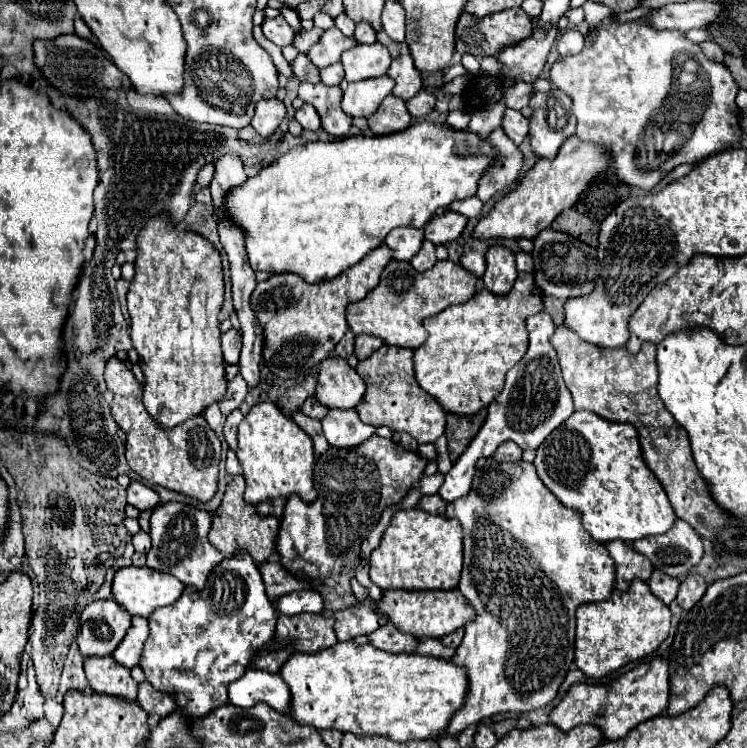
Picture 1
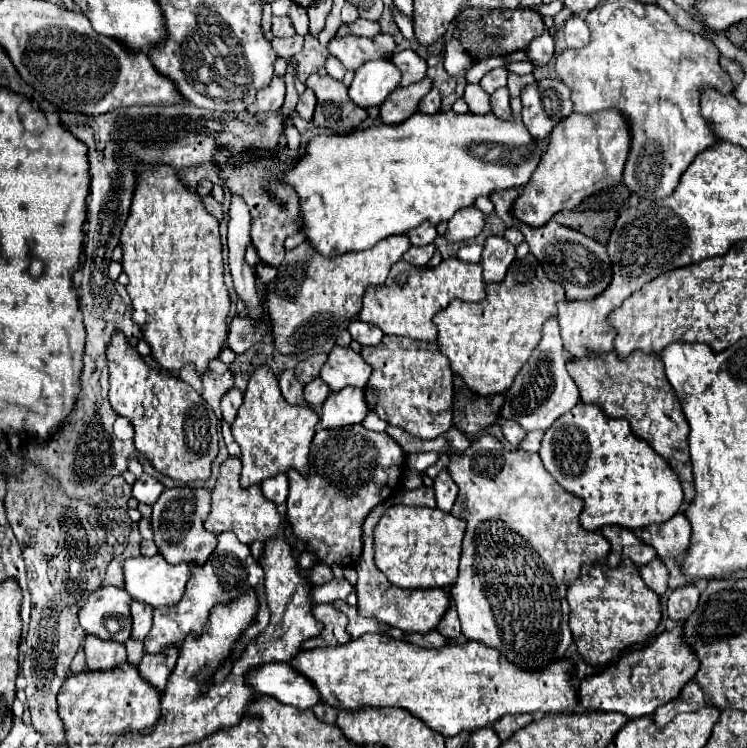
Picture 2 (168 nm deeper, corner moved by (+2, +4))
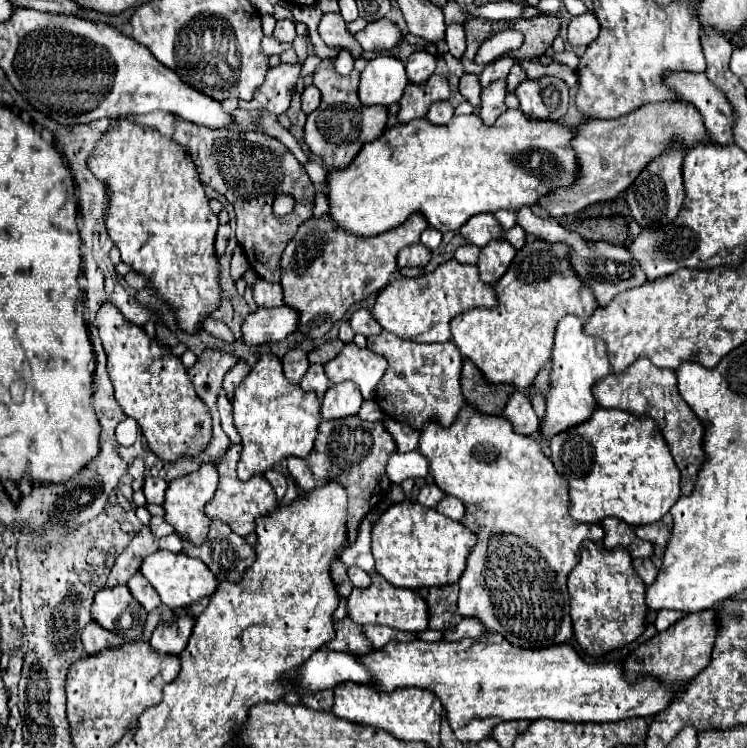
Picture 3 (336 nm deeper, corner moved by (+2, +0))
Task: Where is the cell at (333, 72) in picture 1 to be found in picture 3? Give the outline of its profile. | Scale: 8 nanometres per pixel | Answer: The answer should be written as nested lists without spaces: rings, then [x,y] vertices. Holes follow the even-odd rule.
[[[340,52],[336,58],[334,58],[334,70],[340,74],[340,76],[348,76],[352,72],[352,66],[354,66],[354,60],[348,52]]]

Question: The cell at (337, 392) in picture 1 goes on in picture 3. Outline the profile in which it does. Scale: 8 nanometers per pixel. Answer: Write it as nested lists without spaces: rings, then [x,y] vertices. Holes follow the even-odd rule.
[[[350,342],[336,358],[324,364],[324,370],[332,384],[352,380],[358,384],[362,396],[370,400],[376,392],[378,380],[386,370],[386,362],[382,356],[372,354],[368,348],[358,348],[354,342]]]

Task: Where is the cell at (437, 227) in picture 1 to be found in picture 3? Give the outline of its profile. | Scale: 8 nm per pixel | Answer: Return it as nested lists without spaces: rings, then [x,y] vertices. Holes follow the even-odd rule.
[[[476,214],[476,218],[470,218],[460,230],[458,234],[474,246],[486,246],[490,240],[496,240],[502,236],[502,228],[496,222],[496,218],[492,214]]]

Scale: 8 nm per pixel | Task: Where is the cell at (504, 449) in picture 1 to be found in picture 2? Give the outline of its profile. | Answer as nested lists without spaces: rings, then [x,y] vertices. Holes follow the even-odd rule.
[[[502,420],[502,422],[498,422],[500,424],[500,428],[502,428],[502,434],[504,434],[504,438],[512,444],[512,446],[518,446],[522,440],[524,440],[524,436],[526,436],[526,430],[524,428],[520,428],[520,424],[516,422],[516,420]]]

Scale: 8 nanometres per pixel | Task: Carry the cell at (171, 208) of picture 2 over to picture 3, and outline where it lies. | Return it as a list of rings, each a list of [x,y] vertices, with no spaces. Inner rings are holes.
[[[120,120],[118,128],[106,132],[104,138],[96,144],[88,166],[94,176],[104,180],[108,186],[110,208],[106,226],[110,238],[122,254],[122,262],[128,264],[132,272],[142,274],[148,280],[148,288],[166,306],[170,306],[178,330],[188,336],[198,336],[202,332],[202,322],[220,308],[222,300],[220,262],[214,248],[220,222],[208,206],[208,196],[190,156],[182,146],[164,138],[158,130],[134,126],[128,120]]]

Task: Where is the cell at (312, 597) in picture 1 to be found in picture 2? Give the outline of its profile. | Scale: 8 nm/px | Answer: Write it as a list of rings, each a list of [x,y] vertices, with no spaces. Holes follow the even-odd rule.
[[[342,578],[342,580],[332,580],[324,586],[314,586],[312,600],[314,604],[324,604],[334,600],[344,600],[352,592],[354,592],[354,584],[348,578]]]

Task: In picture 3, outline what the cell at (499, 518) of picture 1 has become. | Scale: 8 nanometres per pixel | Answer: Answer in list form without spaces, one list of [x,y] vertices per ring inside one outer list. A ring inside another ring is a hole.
[[[468,404],[448,428],[442,428],[438,422],[428,422],[420,436],[420,452],[430,460],[430,476],[434,482],[446,494],[462,500],[466,506],[462,524],[478,538],[458,582],[458,610],[462,618],[478,618],[486,632],[502,634],[512,646],[520,648],[548,648],[570,642],[574,630],[566,578],[580,562],[582,542],[602,542],[604,530],[598,524],[580,524],[570,516],[568,482],[556,472],[552,460],[540,452],[530,436],[516,434],[508,420],[480,414]]]

